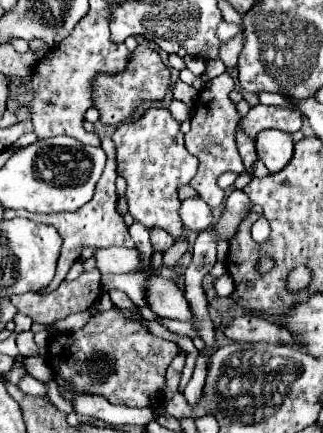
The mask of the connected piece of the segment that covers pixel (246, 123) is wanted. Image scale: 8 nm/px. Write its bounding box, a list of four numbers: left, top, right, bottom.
[240,104,302,140]

